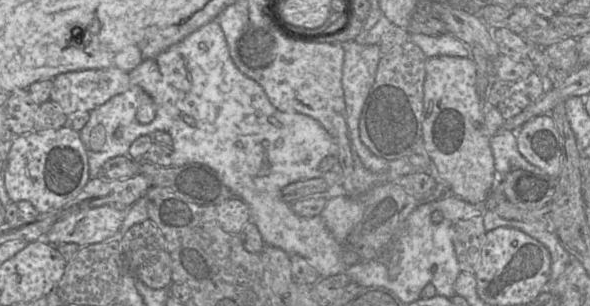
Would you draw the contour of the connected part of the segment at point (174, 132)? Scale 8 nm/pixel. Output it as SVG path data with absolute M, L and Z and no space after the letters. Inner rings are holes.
M213 20L201 26L199 29L197 29L196 31L192 32L187 37L185 37L182 41L171 46L170 48L163 51L159 55L153 58L144 60L135 69L129 72L129 78L130 78L130 81L129 81L128 90L121 94L113 96L98 108L90 111L89 121L79 131L80 139L83 142L87 152L90 178L98 177L100 168L107 160L117 156L127 156L130 145L138 137L143 135L149 136L151 133L155 131L166 132L172 138L171 148L173 151L173 166L170 166L170 167L181 166L189 163L199 163L211 168L217 174L217 176L223 182L223 184L229 188L233 196L240 198L247 204L250 210L250 222L254 223L257 226L262 236L262 239L267 245L280 248L281 250L288 253L289 255L295 254L303 257L312 267L316 269L316 271L319 273L321 278L330 277L346 271L348 267L345 265L345 263L342 260L342 245L340 245L337 242L337 240L331 234L329 229L326 227L321 215L314 216L314 217L299 216L293 211L291 204L284 202L279 198L279 193L282 188L284 188L290 183L306 180L306 179L321 177L325 179L325 181L327 182L330 188L333 186L341 186L342 168L340 164L335 164L331 170L327 172L323 172L319 169L320 164L315 163L315 159L314 159L318 155L322 156L322 155L325 155L326 153L338 153L337 144L332 139L330 134L324 129L324 127L315 119L300 113L282 112L271 104L263 88L257 82L245 76L234 64L228 51L228 46L226 43L224 32L217 20ZM140 90L143 90L147 94L149 94L156 106L156 116L150 123L147 123L147 124L142 124L136 119L136 113L139 107L137 93ZM99 124L102 125L106 130L107 138L103 148L100 151L94 151L93 149L91 149L91 146L90 146L90 135L93 129ZM116 129L121 131L121 135L119 138L115 137L114 132Z

